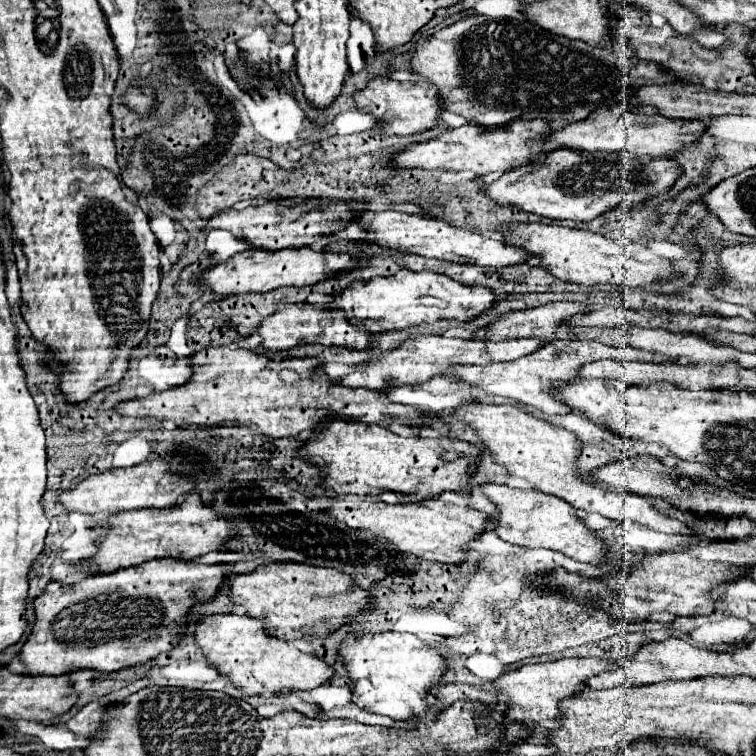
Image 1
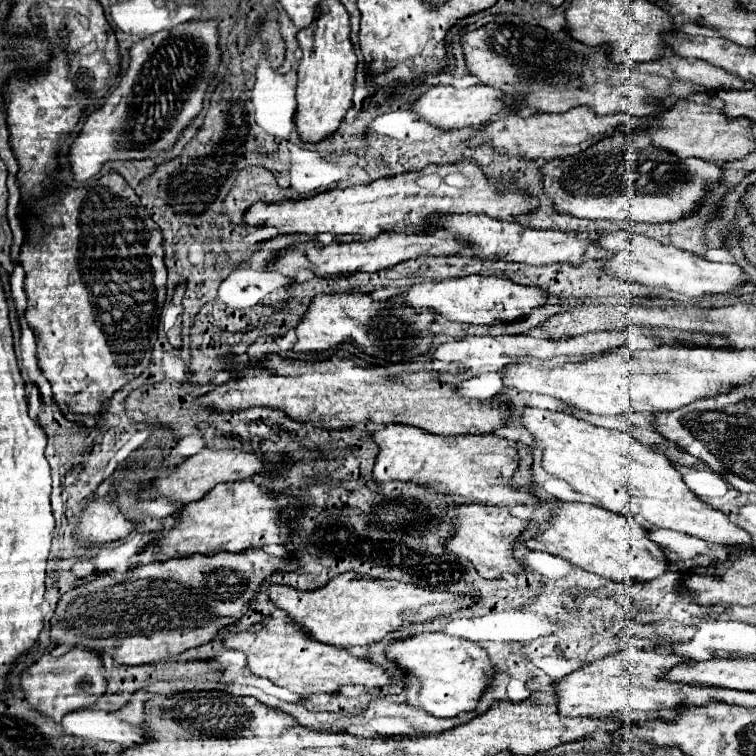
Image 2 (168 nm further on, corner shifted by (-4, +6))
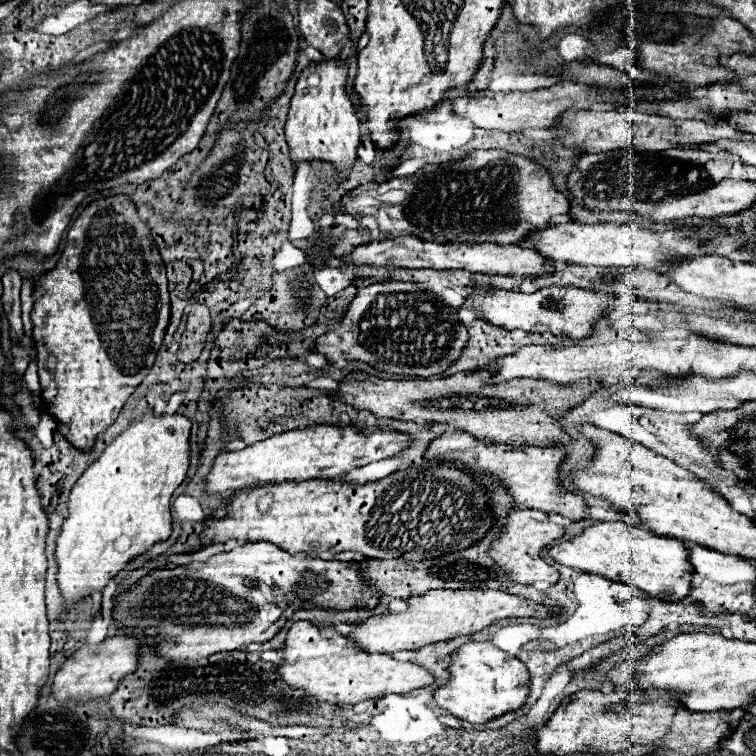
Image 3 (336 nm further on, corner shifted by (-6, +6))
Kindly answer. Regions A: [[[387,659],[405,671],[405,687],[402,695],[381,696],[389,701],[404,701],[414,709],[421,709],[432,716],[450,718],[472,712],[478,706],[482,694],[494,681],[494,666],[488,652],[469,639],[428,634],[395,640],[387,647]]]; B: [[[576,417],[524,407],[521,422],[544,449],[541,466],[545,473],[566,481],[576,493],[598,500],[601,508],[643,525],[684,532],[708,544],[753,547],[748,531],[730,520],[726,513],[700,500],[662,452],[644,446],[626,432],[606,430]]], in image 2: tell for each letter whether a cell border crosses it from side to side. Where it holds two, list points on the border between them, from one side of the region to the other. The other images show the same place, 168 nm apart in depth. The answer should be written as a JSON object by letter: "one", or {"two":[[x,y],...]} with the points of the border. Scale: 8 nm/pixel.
{"A":"one","B":"one"}

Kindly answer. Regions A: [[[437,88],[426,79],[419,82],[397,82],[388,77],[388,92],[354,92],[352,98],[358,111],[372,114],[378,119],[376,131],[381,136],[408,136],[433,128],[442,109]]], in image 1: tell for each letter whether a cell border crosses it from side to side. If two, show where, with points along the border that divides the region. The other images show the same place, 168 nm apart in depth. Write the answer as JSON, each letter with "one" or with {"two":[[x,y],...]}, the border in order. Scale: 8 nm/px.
{"A":"one"}

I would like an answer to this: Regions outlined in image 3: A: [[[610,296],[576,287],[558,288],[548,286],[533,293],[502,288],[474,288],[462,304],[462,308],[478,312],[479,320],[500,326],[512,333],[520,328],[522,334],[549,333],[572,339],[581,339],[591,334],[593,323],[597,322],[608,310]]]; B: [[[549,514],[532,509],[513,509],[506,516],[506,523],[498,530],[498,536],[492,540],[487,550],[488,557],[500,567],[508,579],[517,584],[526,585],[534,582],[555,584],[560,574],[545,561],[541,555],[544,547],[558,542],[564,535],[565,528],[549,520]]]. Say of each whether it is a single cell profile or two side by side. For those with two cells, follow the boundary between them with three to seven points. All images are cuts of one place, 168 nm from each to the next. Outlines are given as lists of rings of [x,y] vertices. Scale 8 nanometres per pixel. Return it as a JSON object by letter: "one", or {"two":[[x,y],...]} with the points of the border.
{"A":"one","B":"one"}

